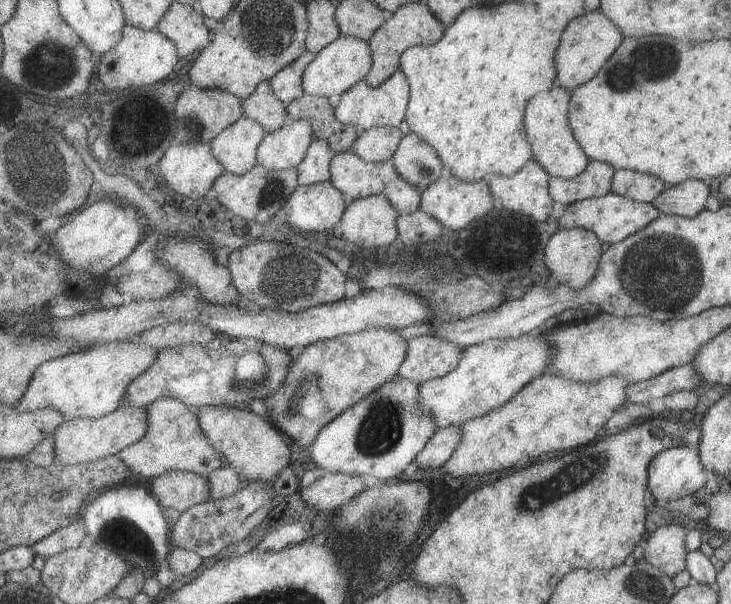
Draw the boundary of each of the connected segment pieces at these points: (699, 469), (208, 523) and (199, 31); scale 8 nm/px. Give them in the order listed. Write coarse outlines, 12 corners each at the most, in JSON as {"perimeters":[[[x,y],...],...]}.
{"perimeters":[[[697,444],[655,454],[647,471],[654,502],[706,482]],[[272,486],[192,506],[171,528],[173,546],[216,556],[265,504]],[[175,1],[158,26],[180,56],[212,44],[205,14]]]}

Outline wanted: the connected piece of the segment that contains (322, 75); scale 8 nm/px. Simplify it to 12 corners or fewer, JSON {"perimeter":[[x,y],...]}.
{"perimeter":[[341,35],[304,74],[309,96],[349,92],[373,68],[370,43]]}

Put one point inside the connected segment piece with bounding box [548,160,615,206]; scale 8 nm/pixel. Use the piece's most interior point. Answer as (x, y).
(594, 181)

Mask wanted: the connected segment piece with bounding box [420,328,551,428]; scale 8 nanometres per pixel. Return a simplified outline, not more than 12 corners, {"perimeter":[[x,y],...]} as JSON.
{"perimeter":[[542,328],[461,352],[420,384],[441,428],[503,406],[551,362]]}

